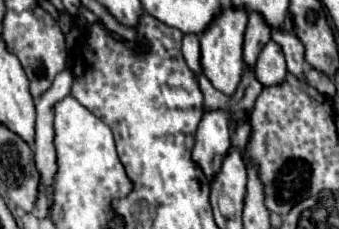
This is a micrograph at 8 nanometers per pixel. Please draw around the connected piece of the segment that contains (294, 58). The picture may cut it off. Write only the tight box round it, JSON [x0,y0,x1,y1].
[272,28,306,80]

